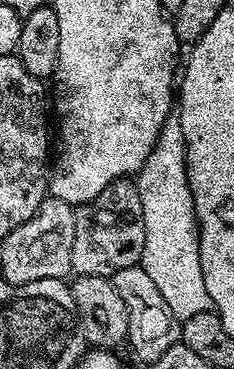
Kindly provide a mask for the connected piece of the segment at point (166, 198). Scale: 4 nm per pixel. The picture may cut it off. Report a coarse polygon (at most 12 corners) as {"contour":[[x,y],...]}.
{"contour":[[178,114],[137,186],[141,260],[176,320],[212,310]]}

